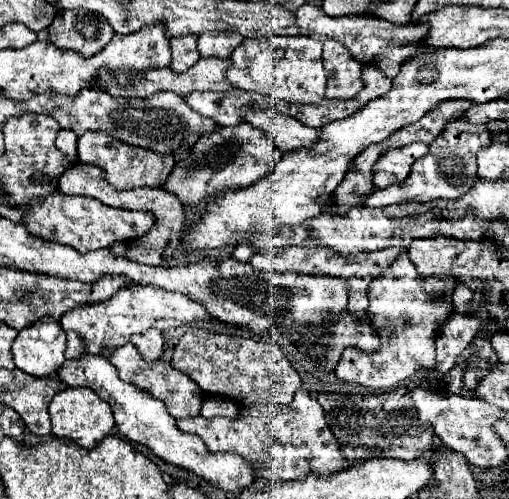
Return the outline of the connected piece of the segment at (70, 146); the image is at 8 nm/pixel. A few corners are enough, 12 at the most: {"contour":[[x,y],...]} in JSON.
{"contour":[[60,130],[55,144],[72,160],[77,158],[77,136]]}

